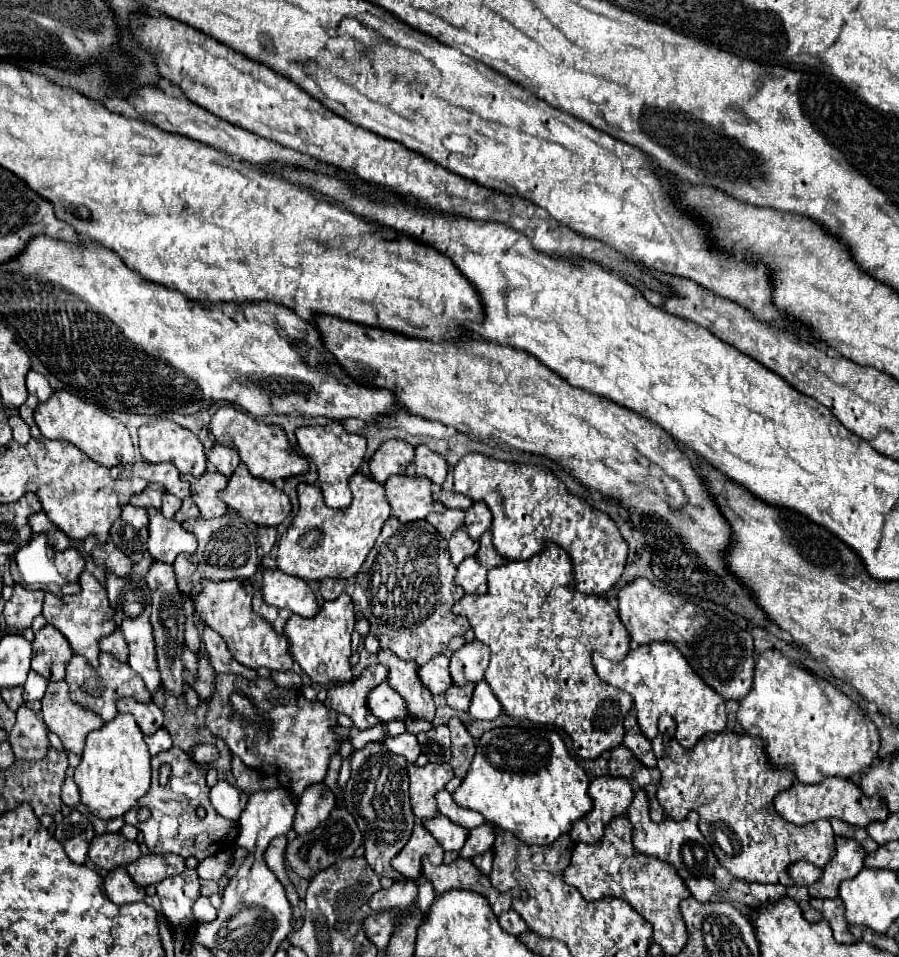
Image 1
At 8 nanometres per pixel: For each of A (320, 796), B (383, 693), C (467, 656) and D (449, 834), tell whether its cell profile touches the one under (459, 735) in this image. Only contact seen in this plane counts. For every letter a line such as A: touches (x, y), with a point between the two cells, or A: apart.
A: apart
B: apart
C: apart
D: apart

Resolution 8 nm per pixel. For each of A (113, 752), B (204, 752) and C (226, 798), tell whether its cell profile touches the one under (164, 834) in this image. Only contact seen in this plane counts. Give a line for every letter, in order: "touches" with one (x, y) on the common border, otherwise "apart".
A: touches (150, 781)
B: touches (195, 762)
C: touches (216, 809)

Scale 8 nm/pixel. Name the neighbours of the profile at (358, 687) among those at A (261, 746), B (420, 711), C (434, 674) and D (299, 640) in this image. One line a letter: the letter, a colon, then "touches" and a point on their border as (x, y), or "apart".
A: touches (370, 727)
B: touches (388, 670)
C: apart
D: touches (345, 682)

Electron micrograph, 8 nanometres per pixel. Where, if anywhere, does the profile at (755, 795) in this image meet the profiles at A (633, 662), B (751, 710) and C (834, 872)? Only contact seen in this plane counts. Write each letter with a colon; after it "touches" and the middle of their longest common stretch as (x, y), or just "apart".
A: touches (675, 732)
B: touches (769, 756)
C: touches (833, 851)

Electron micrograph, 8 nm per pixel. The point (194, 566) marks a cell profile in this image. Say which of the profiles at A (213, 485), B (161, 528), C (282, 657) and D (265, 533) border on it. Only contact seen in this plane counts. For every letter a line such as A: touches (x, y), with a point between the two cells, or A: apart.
A: touches (214, 517)
B: touches (196, 538)
C: touches (223, 580)
D: touches (257, 539)

